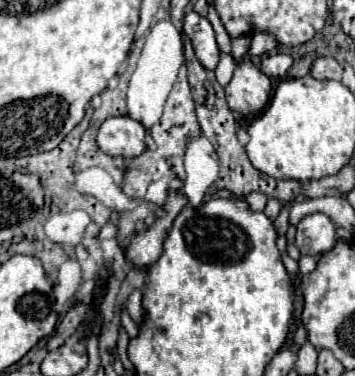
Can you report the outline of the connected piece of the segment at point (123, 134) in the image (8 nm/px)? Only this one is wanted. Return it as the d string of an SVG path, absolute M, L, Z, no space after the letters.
M128 116L108 118L100 126L96 142L102 152L130 160L146 150L146 128Z

